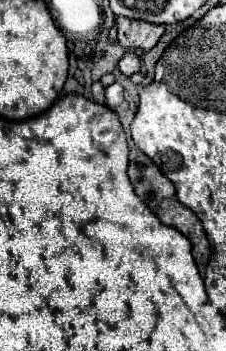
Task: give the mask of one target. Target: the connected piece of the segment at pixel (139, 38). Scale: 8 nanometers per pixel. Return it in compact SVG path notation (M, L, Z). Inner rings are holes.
M119 16L117 20L117 42L127 50L151 50L157 40L163 34L163 26L147 24L143 20L129 20L125 16Z

